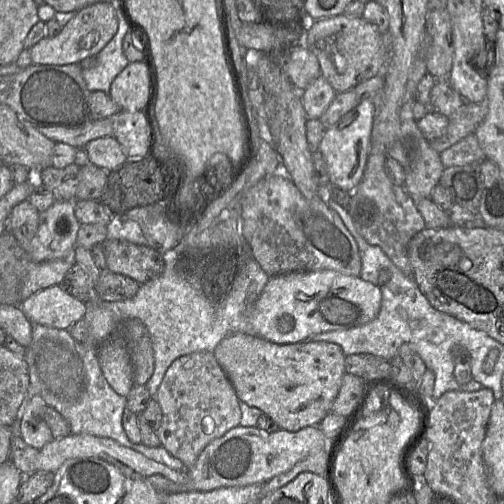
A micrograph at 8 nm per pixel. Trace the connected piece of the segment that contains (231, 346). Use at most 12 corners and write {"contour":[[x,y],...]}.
{"contour":[[234,333],[214,355],[238,399],[290,432],[319,425],[342,348]]}

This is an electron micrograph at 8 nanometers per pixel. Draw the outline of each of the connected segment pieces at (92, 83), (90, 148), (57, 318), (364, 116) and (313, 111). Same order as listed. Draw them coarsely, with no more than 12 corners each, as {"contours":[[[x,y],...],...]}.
{"contours":[[[118,10],[118,30],[82,69],[90,92],[109,93],[130,63],[122,49],[128,28]],[[115,137],[84,148],[90,163],[107,172],[128,160]],[[61,285],[20,305],[31,323],[65,330],[86,313]],[[368,98],[325,131],[332,186],[353,192],[370,153]],[[323,76],[300,93],[304,111],[319,119],[337,95]]]}

